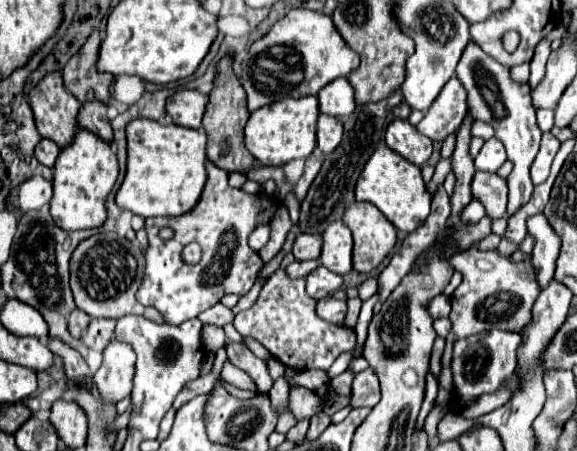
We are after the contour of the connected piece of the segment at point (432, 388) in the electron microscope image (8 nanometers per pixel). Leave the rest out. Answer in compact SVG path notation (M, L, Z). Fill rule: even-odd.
M428 371L426 375L426 389L424 400L415 424L416 429L423 429L425 418L429 414L429 411L433 408L434 401L438 392L438 384L434 375Z

